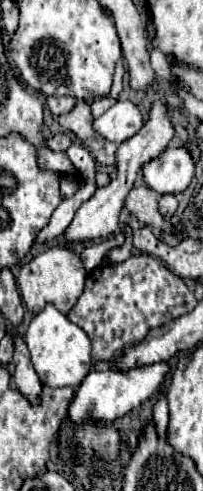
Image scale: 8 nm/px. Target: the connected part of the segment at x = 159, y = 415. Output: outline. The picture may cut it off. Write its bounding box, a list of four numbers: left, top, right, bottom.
[153,394,169,434]

